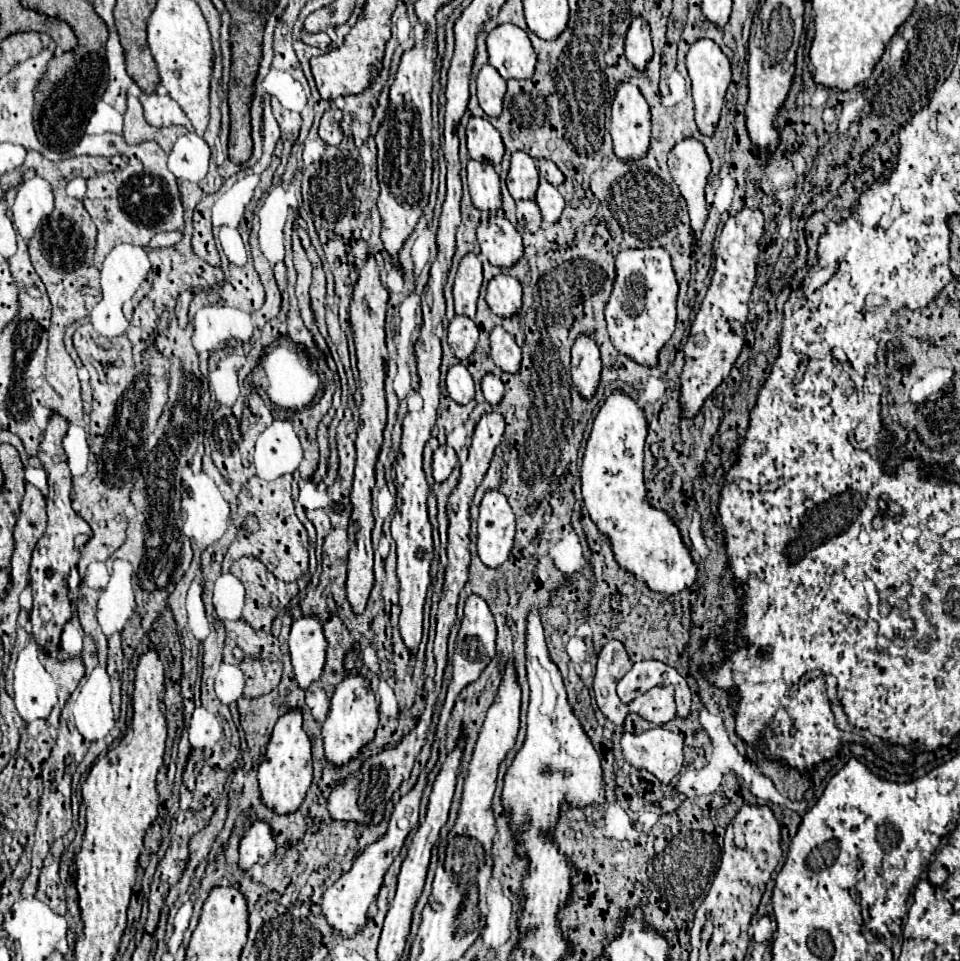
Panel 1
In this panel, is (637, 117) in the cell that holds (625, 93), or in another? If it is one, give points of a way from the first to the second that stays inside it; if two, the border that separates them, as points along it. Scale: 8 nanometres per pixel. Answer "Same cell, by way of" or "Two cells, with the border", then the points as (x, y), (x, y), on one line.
Same cell, by way of (629, 105)

